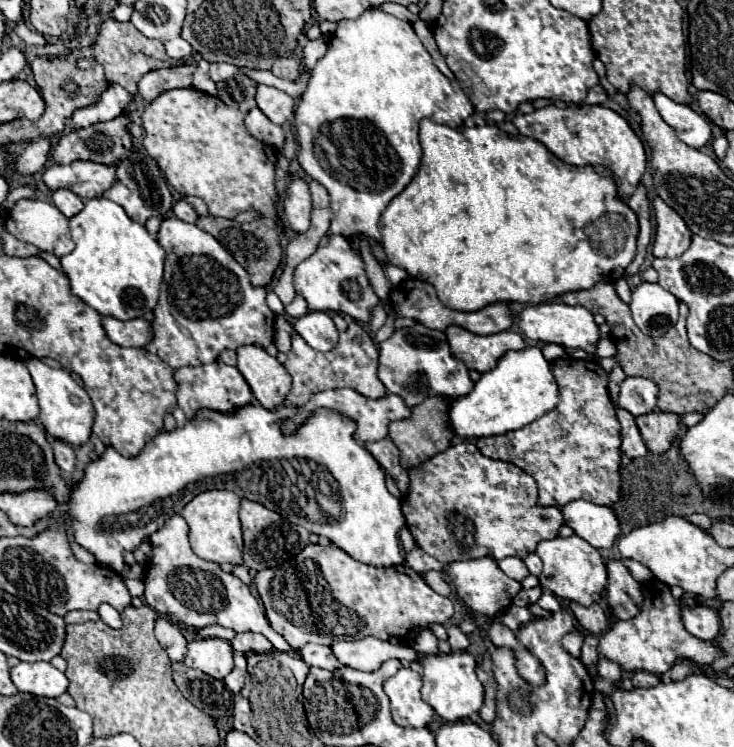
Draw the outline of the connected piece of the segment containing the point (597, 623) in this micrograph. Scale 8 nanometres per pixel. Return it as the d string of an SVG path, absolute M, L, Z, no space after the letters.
M572 601L570 609L572 609L574 617L578 619L578 623L584 631L588 631L592 635L600 635L602 631L608 629L608 615L598 603L594 603L590 607L582 607L582 605Z

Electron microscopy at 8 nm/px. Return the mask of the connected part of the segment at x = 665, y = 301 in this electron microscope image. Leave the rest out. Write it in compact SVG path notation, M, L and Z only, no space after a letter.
M640 283L630 301L632 319L650 337L664 335L678 321L678 299L658 283Z

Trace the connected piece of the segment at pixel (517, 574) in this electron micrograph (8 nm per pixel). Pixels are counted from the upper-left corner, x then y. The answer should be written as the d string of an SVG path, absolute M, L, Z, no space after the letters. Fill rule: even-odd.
M516 557L502 559L502 561L500 561L500 569L502 569L508 577L512 577L512 579L516 579L516 581L522 581L524 577L530 575L528 569L526 569L526 565L524 565L524 561L522 561L522 559L516 559Z

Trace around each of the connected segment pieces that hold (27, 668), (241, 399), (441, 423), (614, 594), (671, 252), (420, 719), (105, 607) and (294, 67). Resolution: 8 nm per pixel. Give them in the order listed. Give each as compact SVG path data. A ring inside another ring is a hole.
M46 661L18 663L10 669L10 677L18 691L38 697L58 697L68 689L66 675Z
M220 359L208 365L180 367L174 371L174 379L178 383L178 407L186 413L188 419L194 415L194 411L198 411L198 407L210 407L212 411L234 411L234 407L246 407L246 403L252 403L252 391L242 373L236 367L222 363Z
M430 397L424 399L418 407L412 409L410 419L400 419L390 423L388 427L388 439L392 439L392 443L398 447L400 451L400 465L410 473L412 469L420 467L422 463L426 463L426 459L432 459L434 455L446 451L446 447L452 445L452 431L448 427L448 415L446 415L446 405L448 399L444 397Z
M610 559L606 561L606 571L608 571L608 603L618 619L630 619L638 613L638 607L642 603L642 593L640 593L640 583L630 575L628 567L618 561Z
M660 197L654 199L654 215L656 215L656 235L652 253L654 257L674 259L682 255L690 247L690 229L682 221L682 217L670 209Z
M402 667L384 683L384 691L390 697L390 711L394 723L400 727L426 727L434 719L434 711L420 697L422 677Z
M102 603L102 607L98 607L98 615L100 615L100 621L104 621L108 627L112 627L112 629L122 627L120 613L114 607L110 607L108 603Z
M278 57L270 69L276 77L286 81L296 81L300 77L300 67L292 57Z

